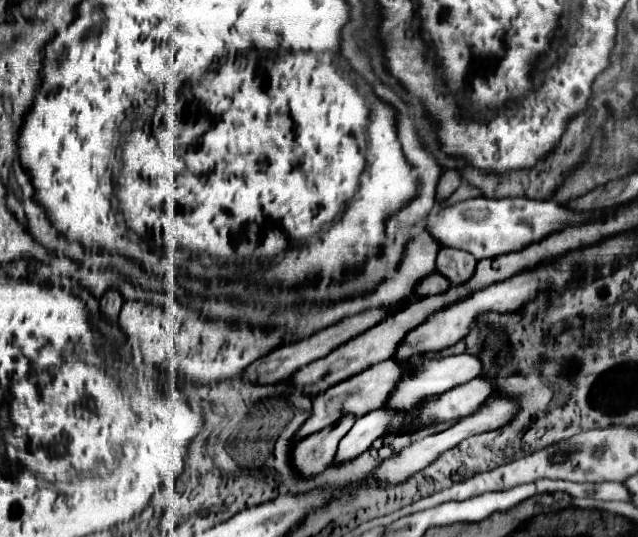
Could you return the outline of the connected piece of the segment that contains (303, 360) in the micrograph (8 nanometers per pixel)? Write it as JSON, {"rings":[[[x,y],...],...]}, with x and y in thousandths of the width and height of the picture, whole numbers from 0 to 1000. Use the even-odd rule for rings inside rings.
{"rings":[[[591,575],[569,579],[569,583],[563,583],[563,587],[553,587],[553,590],[547,590],[547,594],[538,594],[538,598],[528,601],[528,605],[519,605],[519,609],[513,609],[513,613],[503,613],[503,616],[491,620],[487,628],[478,628],[478,631],[472,631],[472,635],[459,635],[459,639],[437,642],[437,646],[428,650],[422,661],[415,661],[415,665],[397,672],[397,676],[381,691],[381,698],[384,698],[384,706],[390,706],[390,713],[434,713],[434,709],[440,709],[440,706],[453,706],[466,687],[484,680],[484,676],[494,672],[494,669],[509,665],[516,654],[522,654],[522,650],[531,646],[534,639],[553,631],[556,624],[575,616],[578,609],[597,601],[600,594],[603,594],[603,579],[591,579]]]}

